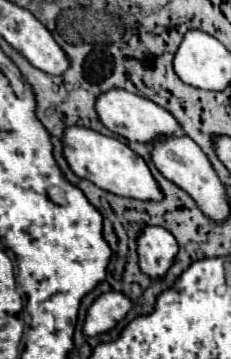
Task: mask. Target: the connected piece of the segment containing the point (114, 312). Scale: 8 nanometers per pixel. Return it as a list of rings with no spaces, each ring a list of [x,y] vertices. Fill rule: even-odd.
[[[119,291],[103,293],[89,307],[85,325],[83,325],[83,333],[89,337],[95,337],[99,333],[113,329],[117,325],[117,321],[127,315],[129,309],[131,309],[131,301],[123,293],[119,293]]]

